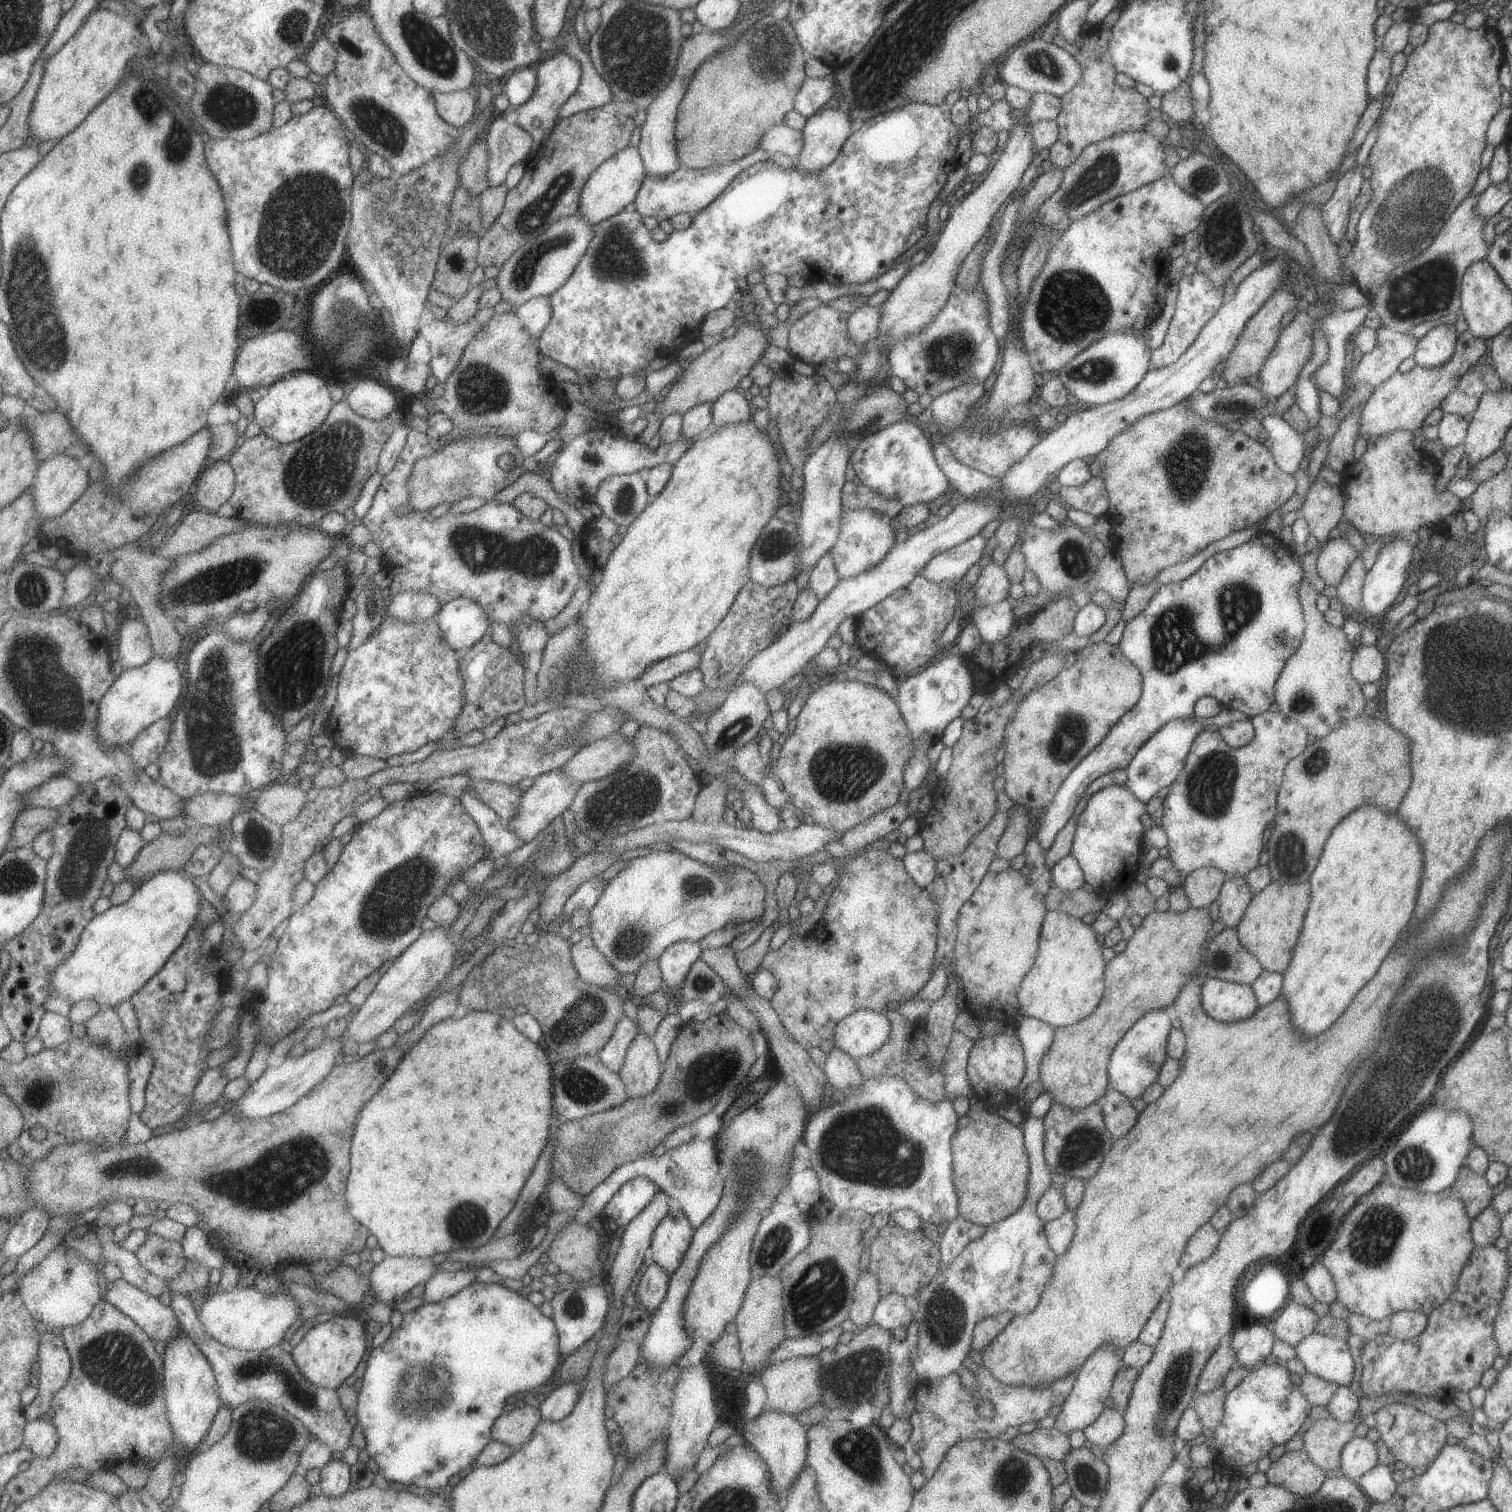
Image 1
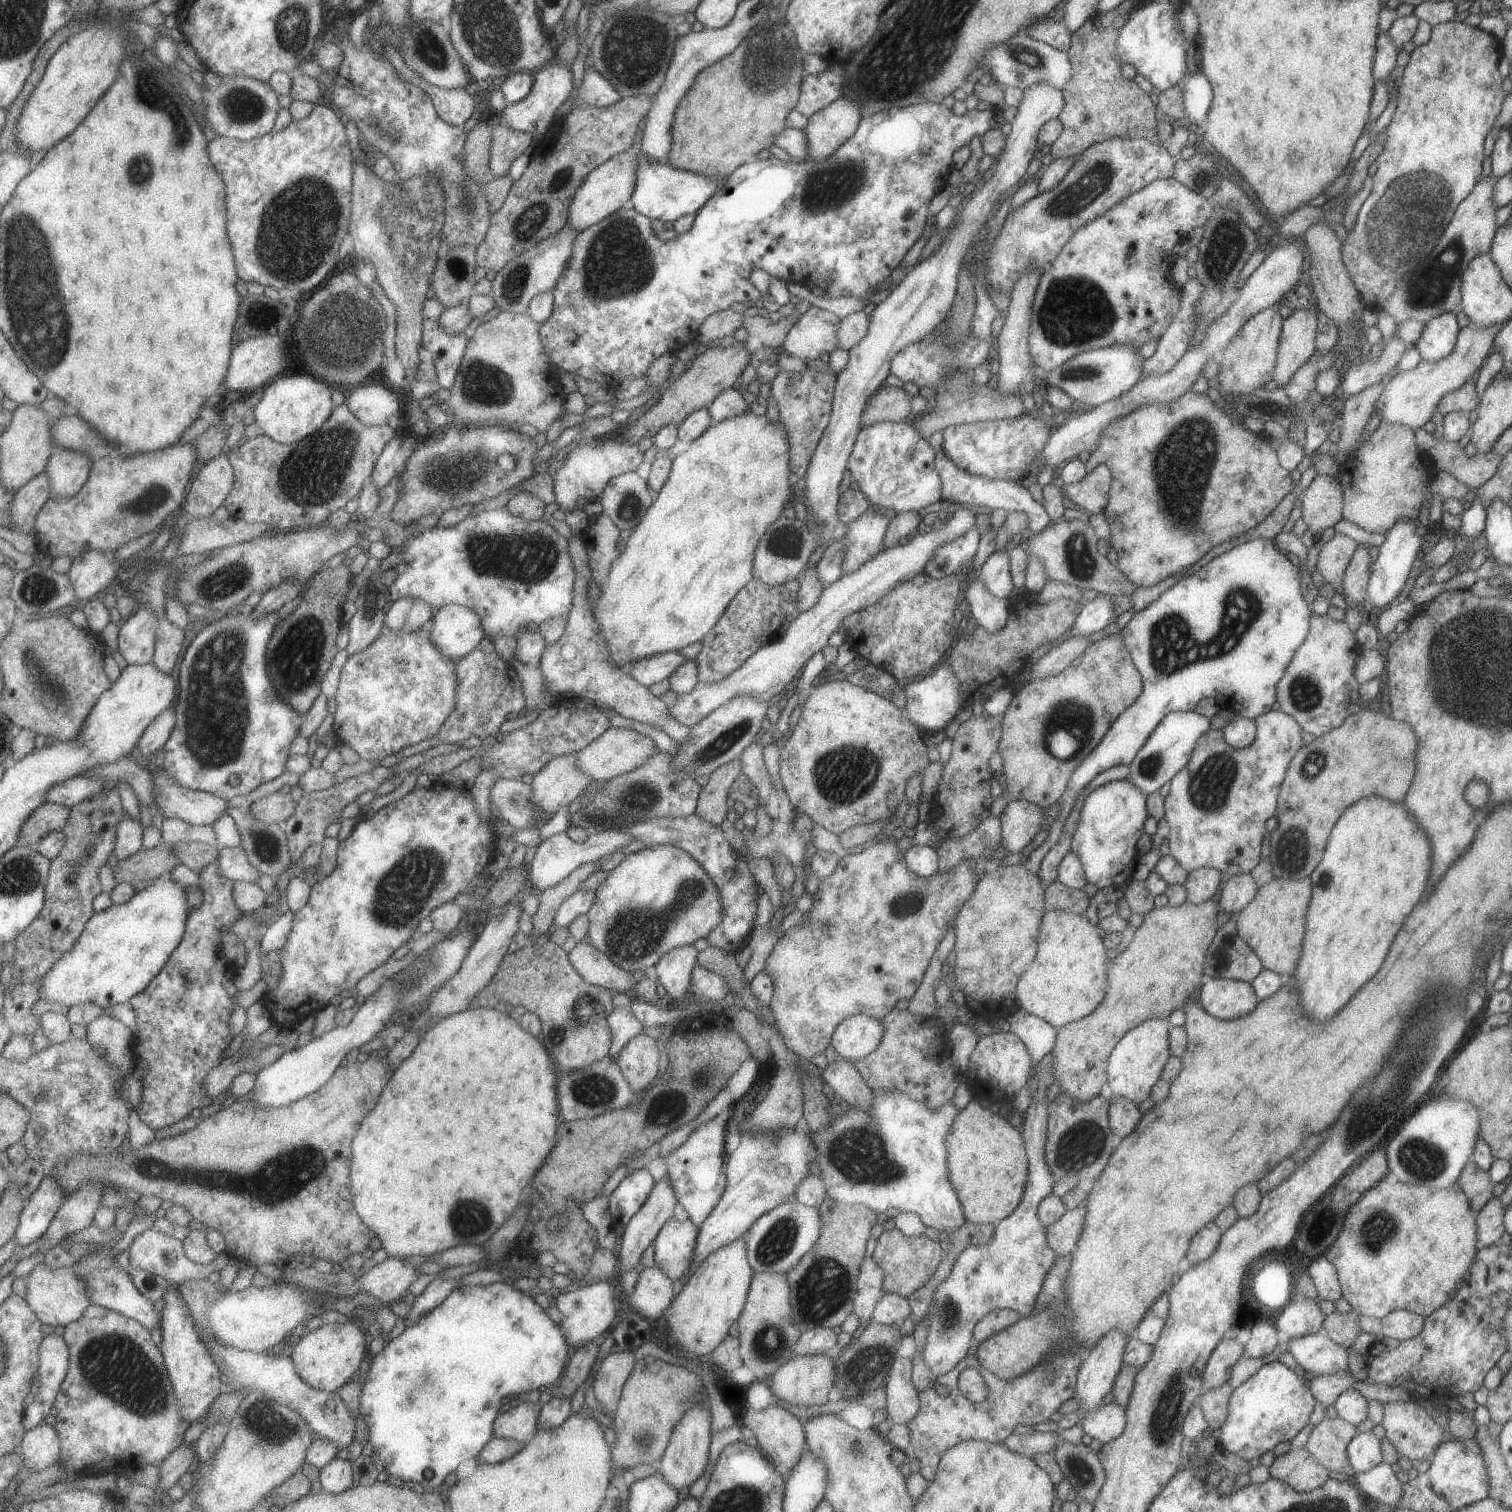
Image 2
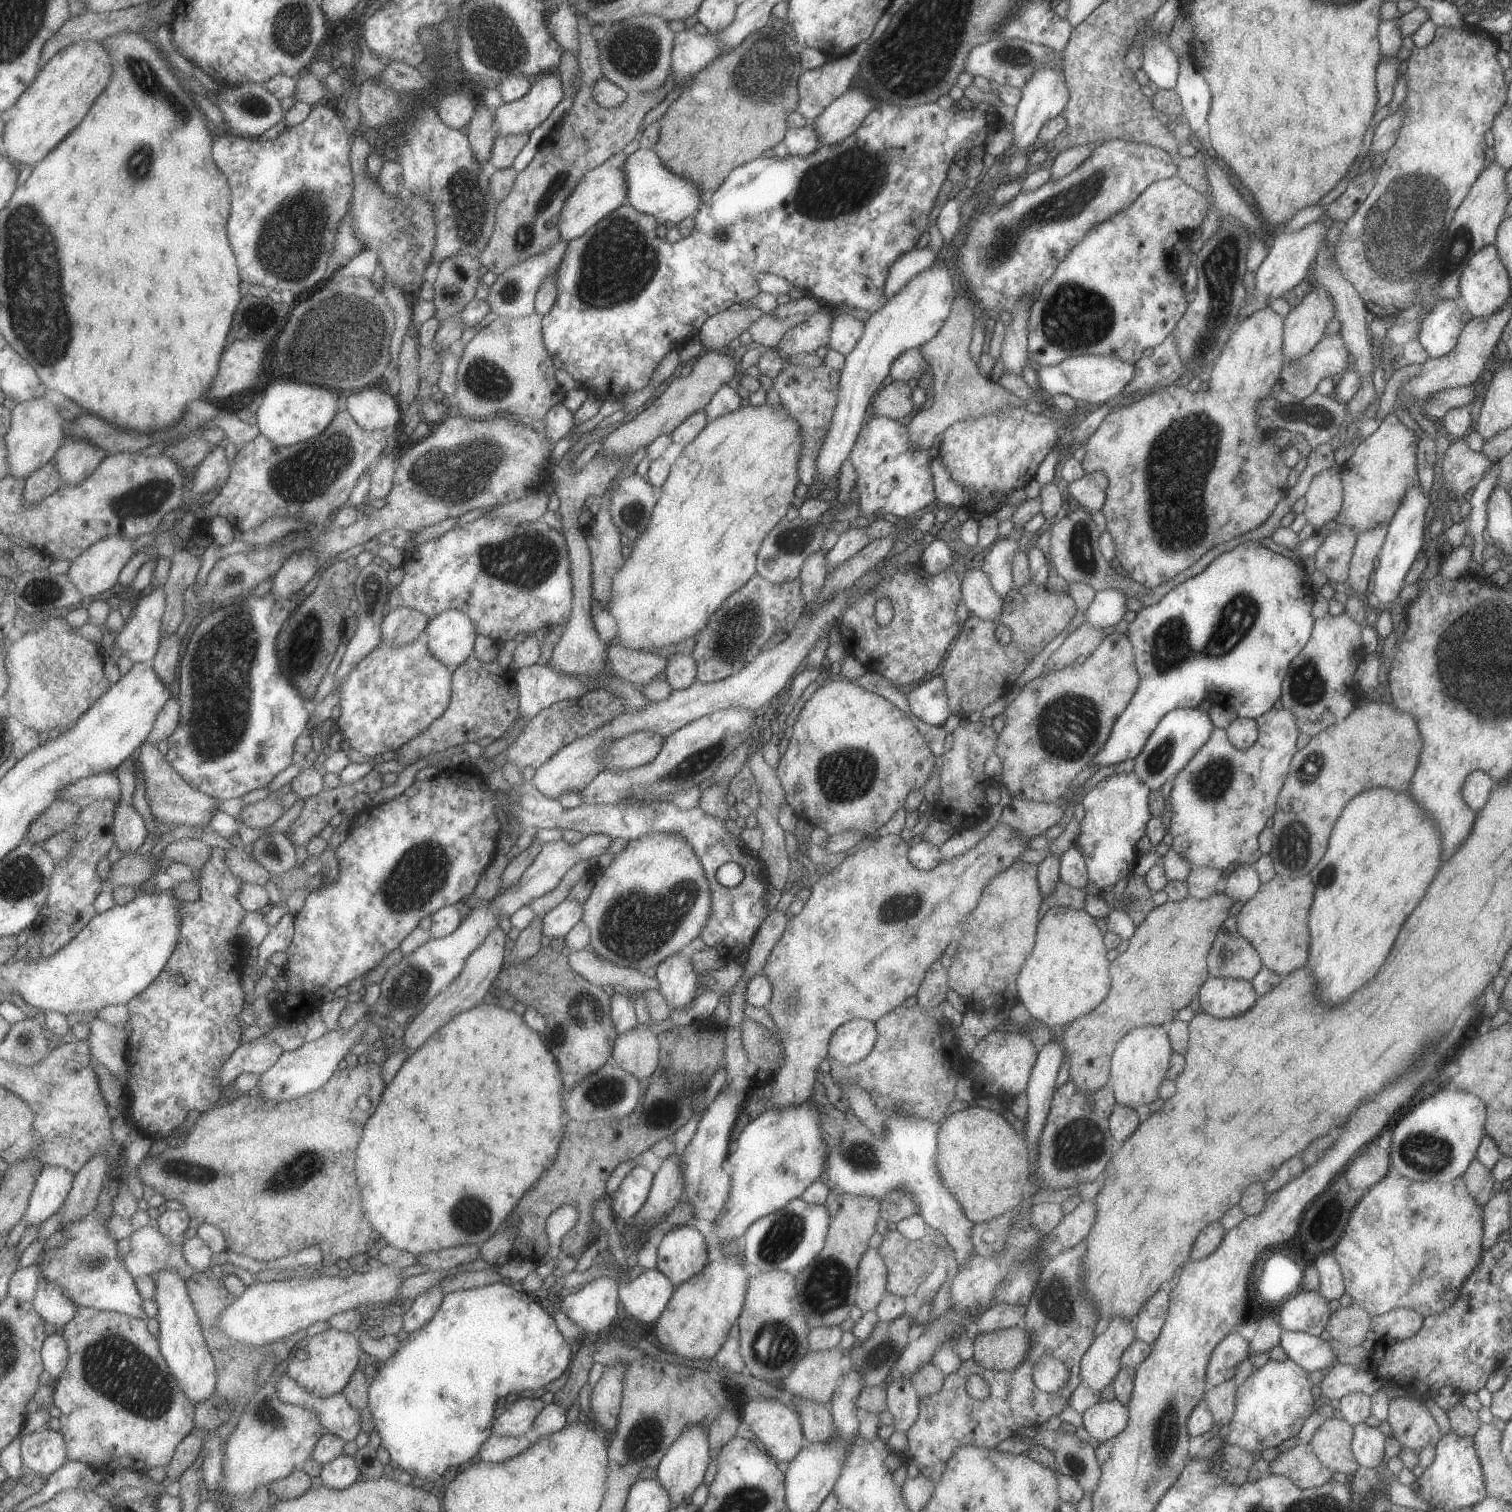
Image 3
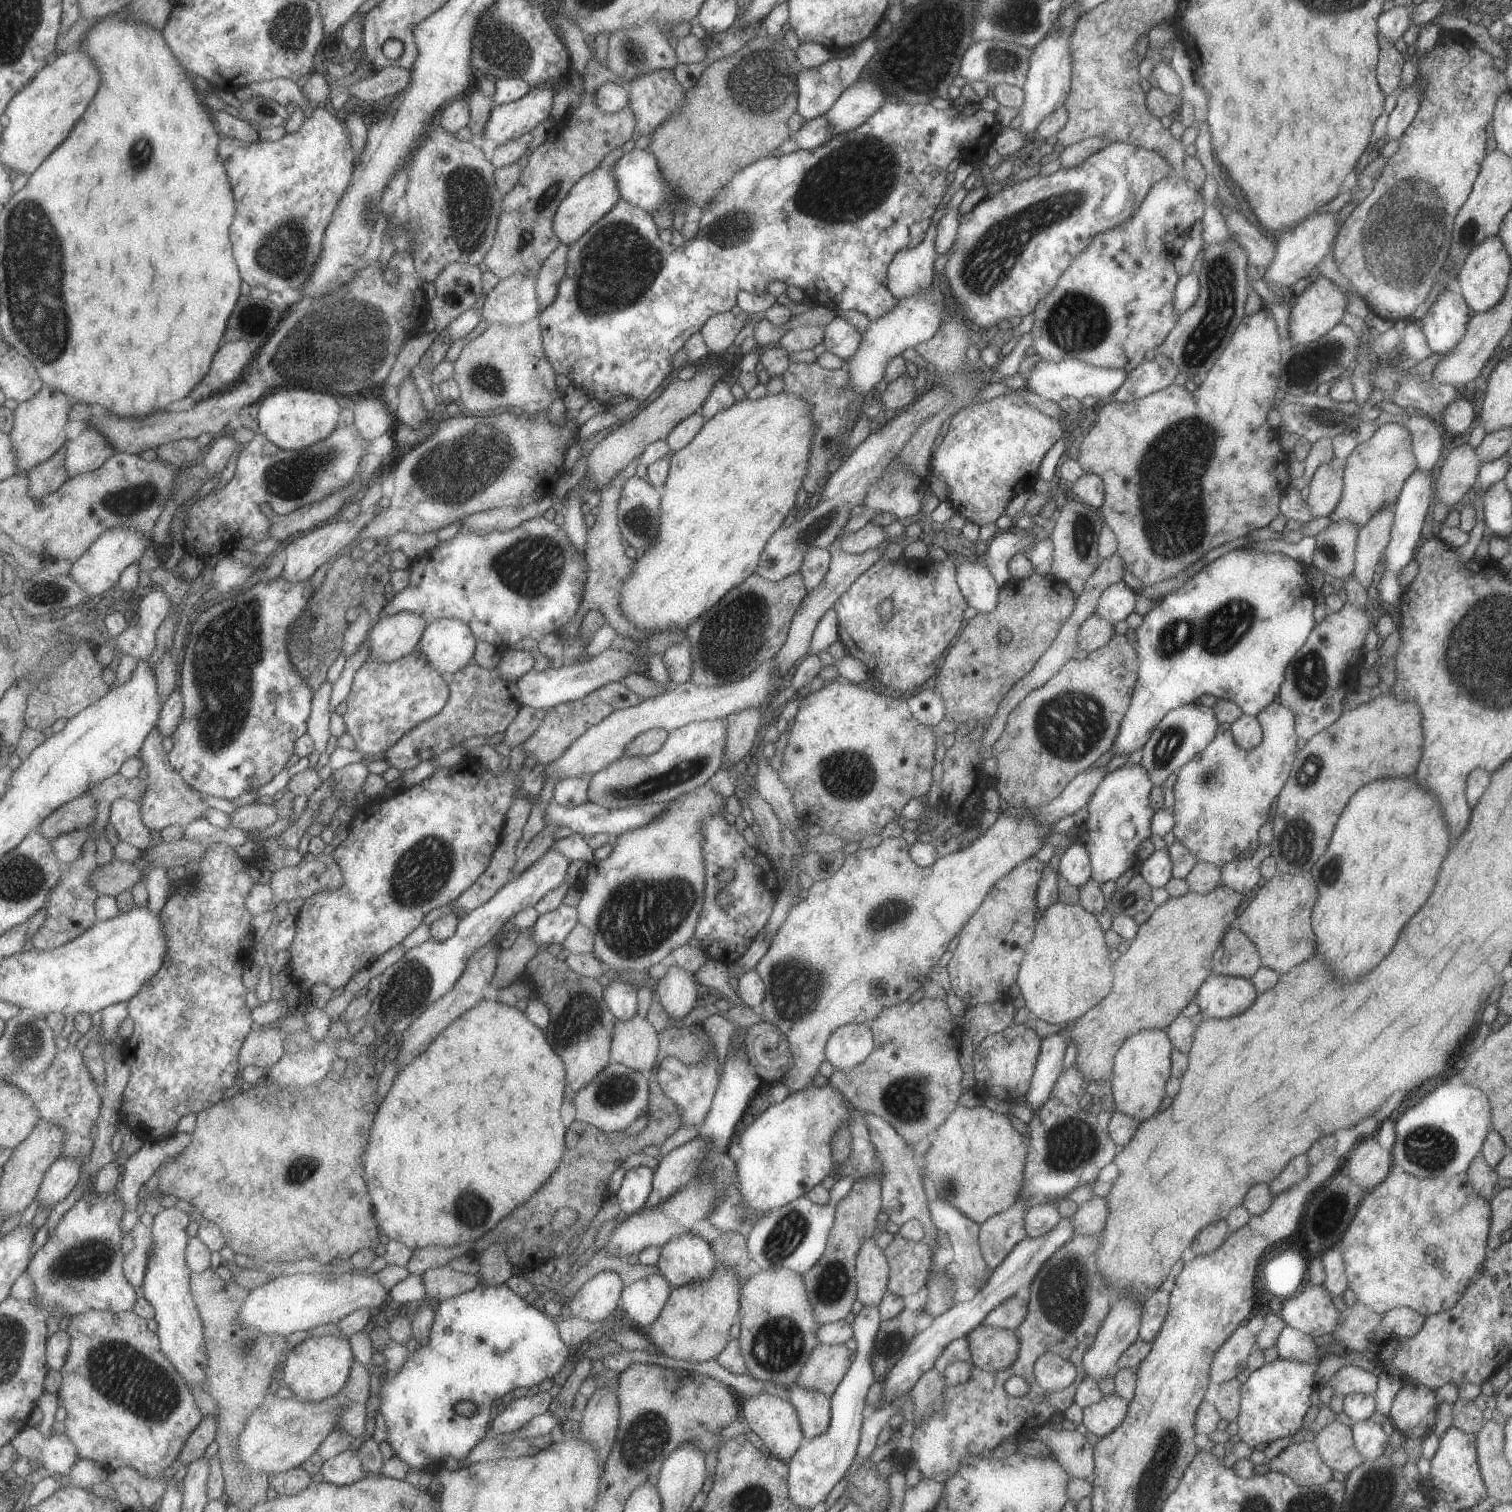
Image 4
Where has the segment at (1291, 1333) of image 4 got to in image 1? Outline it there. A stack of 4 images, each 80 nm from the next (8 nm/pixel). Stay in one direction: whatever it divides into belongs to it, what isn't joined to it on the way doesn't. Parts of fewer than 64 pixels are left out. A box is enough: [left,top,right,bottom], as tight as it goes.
[1295,1333,1356,1386]

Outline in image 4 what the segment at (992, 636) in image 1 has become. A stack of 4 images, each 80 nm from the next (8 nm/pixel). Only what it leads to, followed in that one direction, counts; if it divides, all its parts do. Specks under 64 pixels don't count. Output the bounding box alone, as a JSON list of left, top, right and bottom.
[956,561,999,614]

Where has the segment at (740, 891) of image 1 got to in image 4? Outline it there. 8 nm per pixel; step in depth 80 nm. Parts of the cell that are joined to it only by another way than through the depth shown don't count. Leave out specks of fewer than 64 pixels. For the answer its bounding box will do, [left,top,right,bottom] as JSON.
[577,784,725,972]

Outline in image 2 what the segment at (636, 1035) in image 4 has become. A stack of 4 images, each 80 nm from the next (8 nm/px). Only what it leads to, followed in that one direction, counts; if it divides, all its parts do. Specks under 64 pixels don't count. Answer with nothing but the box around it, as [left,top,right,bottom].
[617,1033,660,1095]

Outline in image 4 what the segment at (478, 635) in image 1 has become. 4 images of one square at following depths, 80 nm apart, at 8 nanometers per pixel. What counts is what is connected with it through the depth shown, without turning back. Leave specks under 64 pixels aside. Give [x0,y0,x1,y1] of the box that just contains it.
[420,618,479,677]

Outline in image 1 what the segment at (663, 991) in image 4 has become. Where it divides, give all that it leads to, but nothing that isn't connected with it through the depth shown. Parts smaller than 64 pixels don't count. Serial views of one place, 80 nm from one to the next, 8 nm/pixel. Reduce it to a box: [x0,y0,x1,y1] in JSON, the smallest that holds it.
[657,940,702,995]

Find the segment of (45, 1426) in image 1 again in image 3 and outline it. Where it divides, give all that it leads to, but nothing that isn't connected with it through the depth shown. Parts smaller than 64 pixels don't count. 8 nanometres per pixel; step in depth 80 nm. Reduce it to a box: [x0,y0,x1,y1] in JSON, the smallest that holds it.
[23,1427,71,1476]

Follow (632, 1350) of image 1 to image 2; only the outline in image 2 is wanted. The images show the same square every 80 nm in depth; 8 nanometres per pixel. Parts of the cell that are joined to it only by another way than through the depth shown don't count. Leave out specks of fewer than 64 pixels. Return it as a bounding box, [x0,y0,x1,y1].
[593,1351,634,1416]

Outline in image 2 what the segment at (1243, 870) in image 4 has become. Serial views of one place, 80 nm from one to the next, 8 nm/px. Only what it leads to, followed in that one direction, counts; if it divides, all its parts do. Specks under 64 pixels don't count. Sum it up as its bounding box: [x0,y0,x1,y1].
[1218,873,1258,918]

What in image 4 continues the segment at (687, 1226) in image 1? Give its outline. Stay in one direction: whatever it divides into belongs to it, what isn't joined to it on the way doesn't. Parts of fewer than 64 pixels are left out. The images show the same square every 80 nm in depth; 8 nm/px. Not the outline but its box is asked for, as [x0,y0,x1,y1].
[657,1232,717,1288]

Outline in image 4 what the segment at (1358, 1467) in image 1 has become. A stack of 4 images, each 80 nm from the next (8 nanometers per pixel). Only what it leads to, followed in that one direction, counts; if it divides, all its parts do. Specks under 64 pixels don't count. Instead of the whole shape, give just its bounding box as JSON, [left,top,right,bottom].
[1351,1420,1389,1461]

